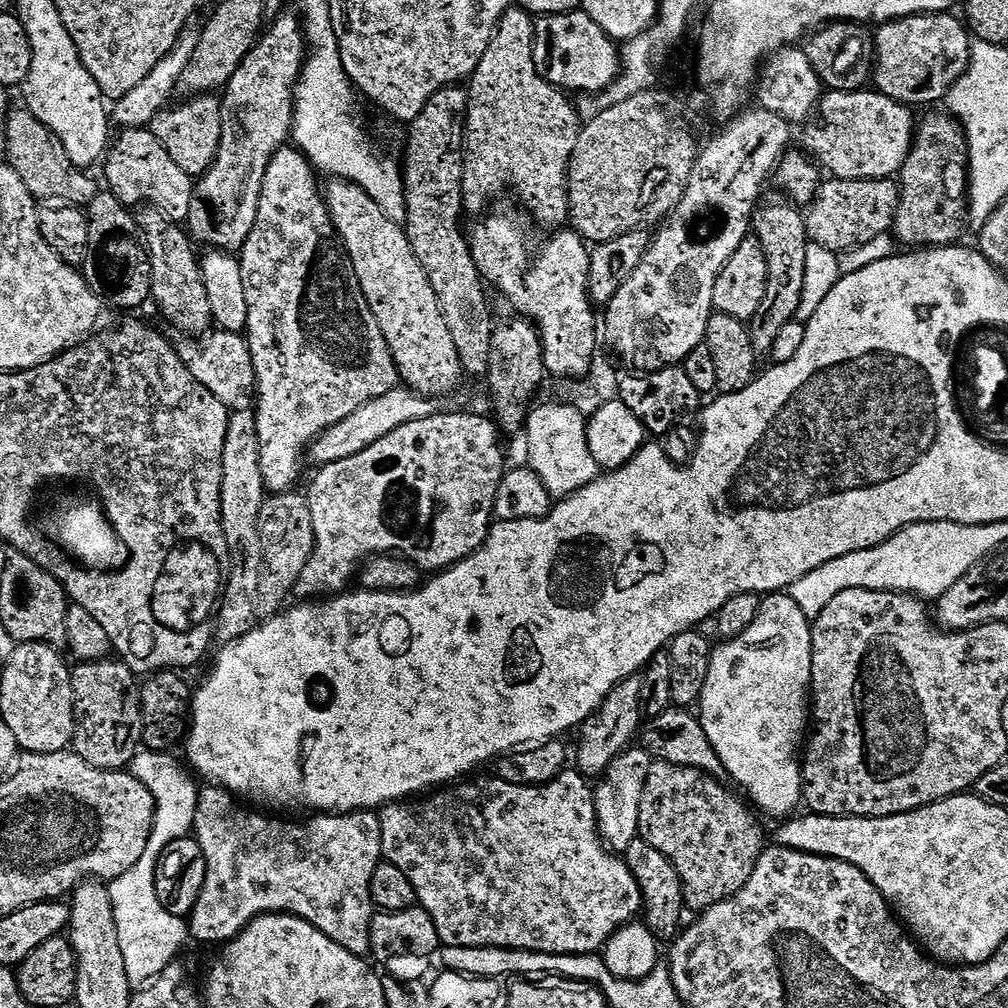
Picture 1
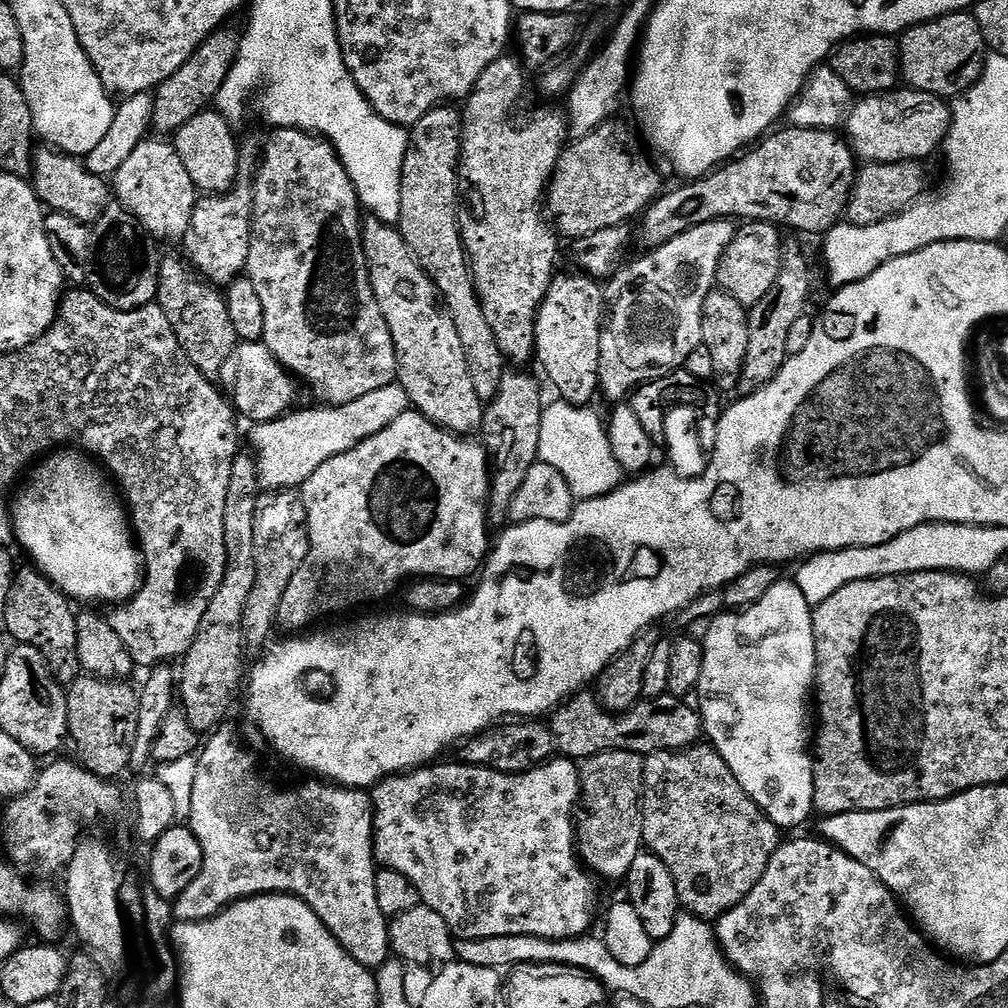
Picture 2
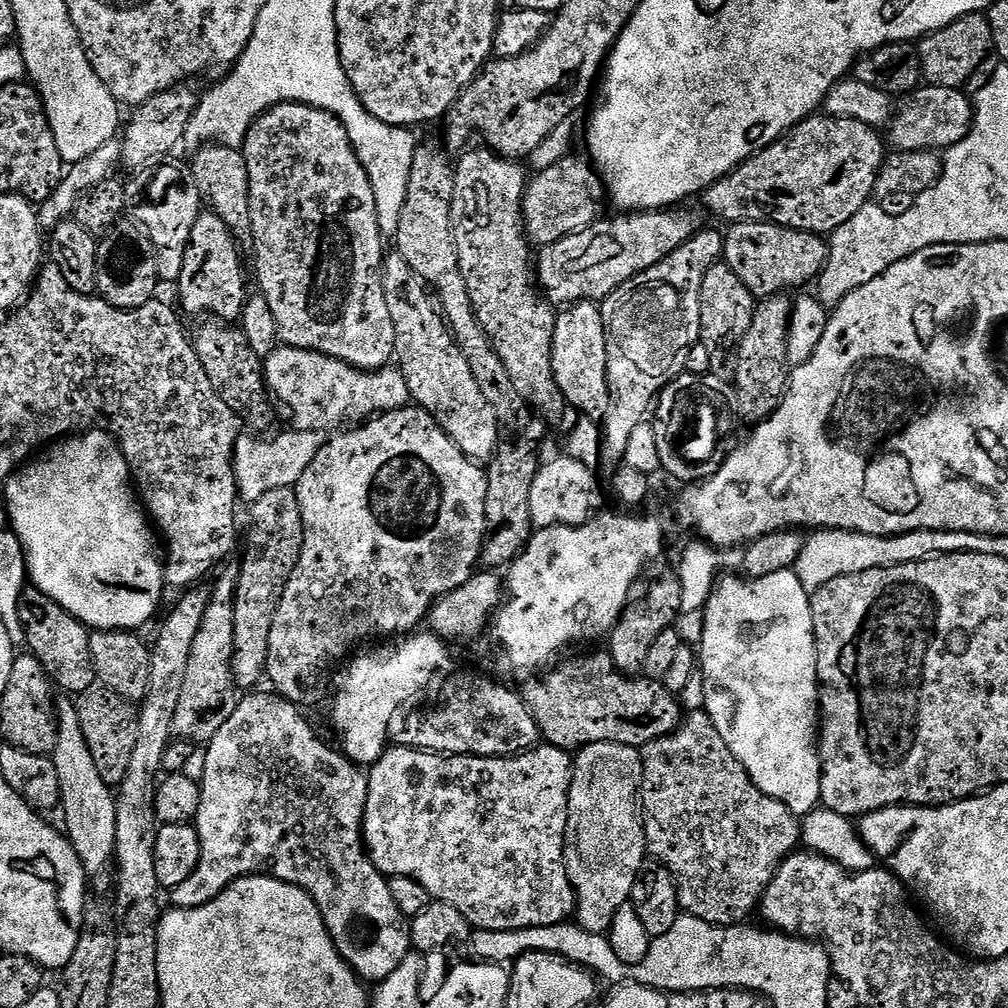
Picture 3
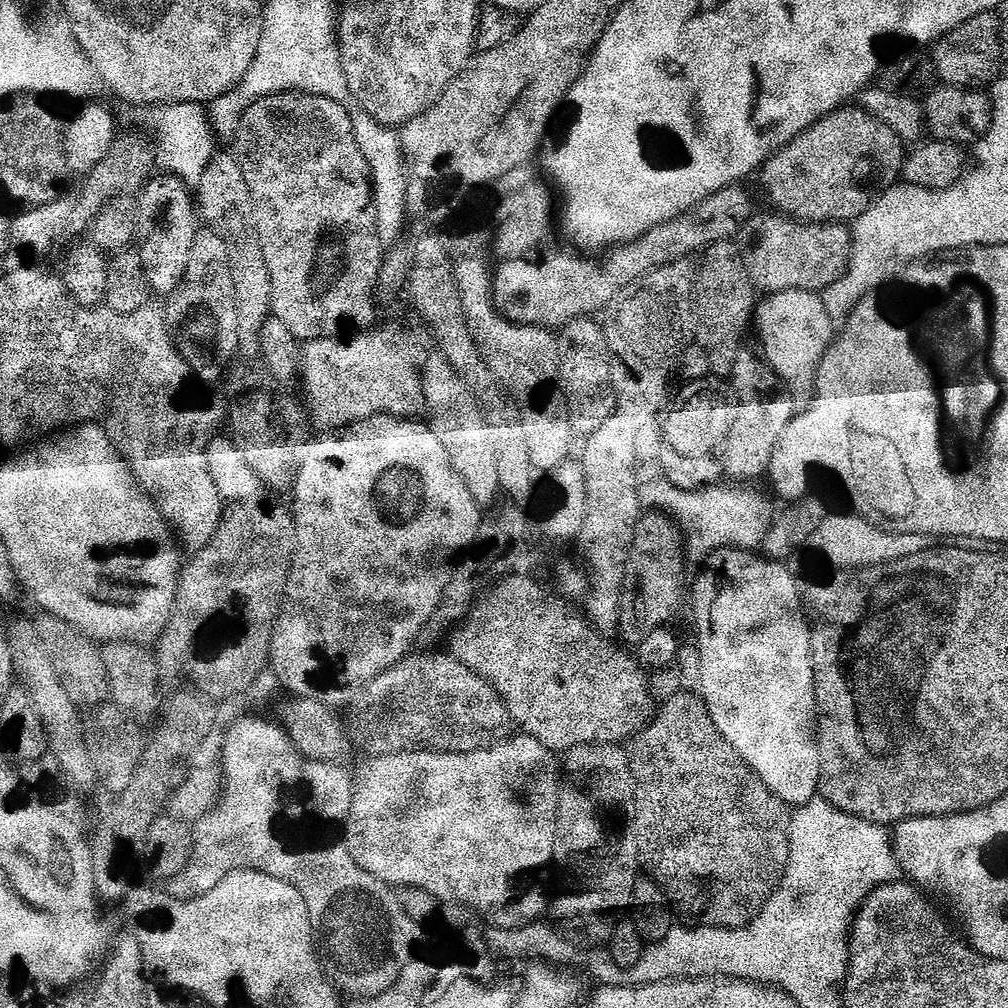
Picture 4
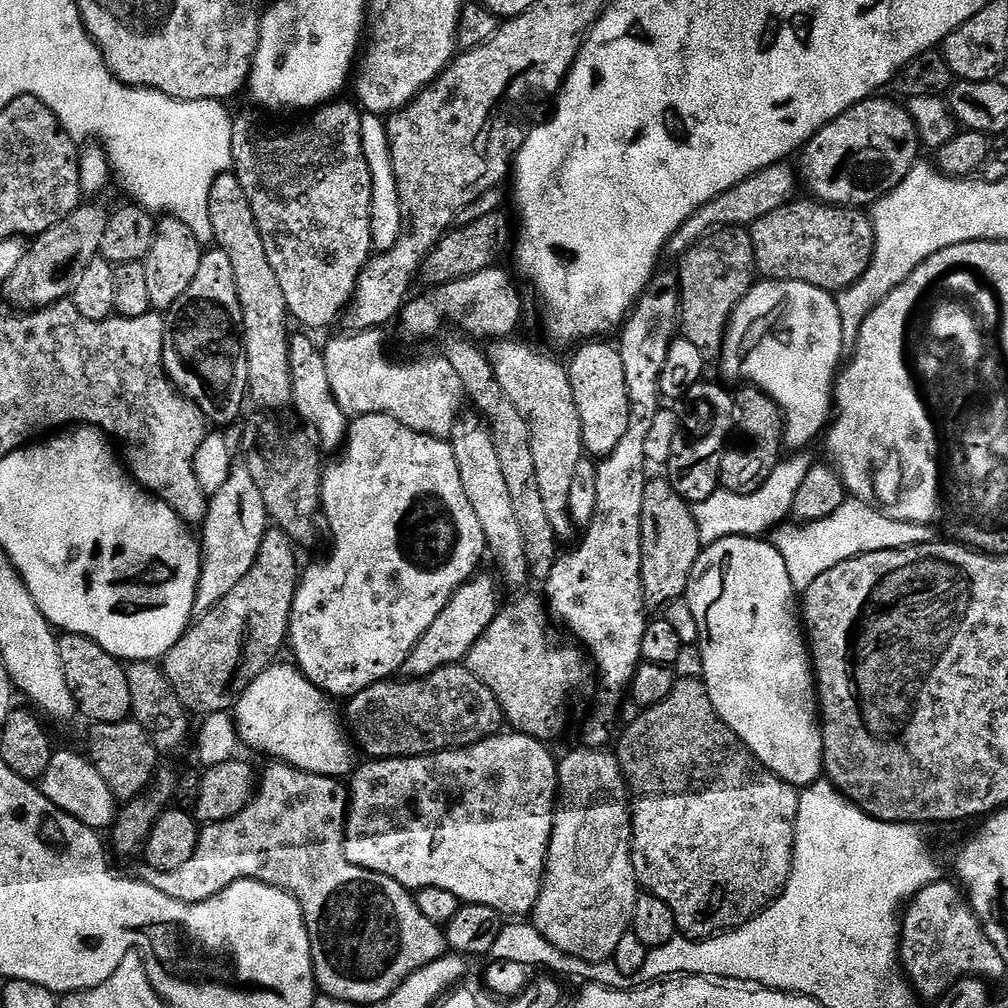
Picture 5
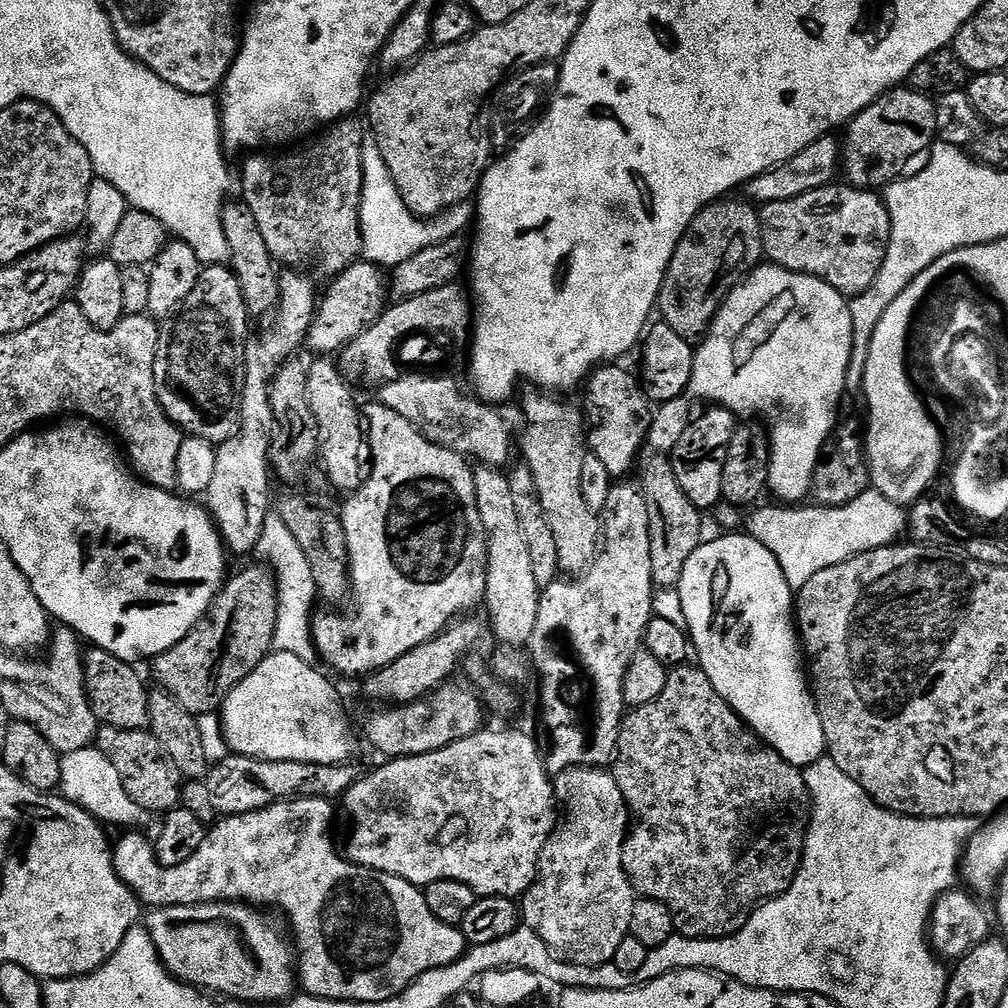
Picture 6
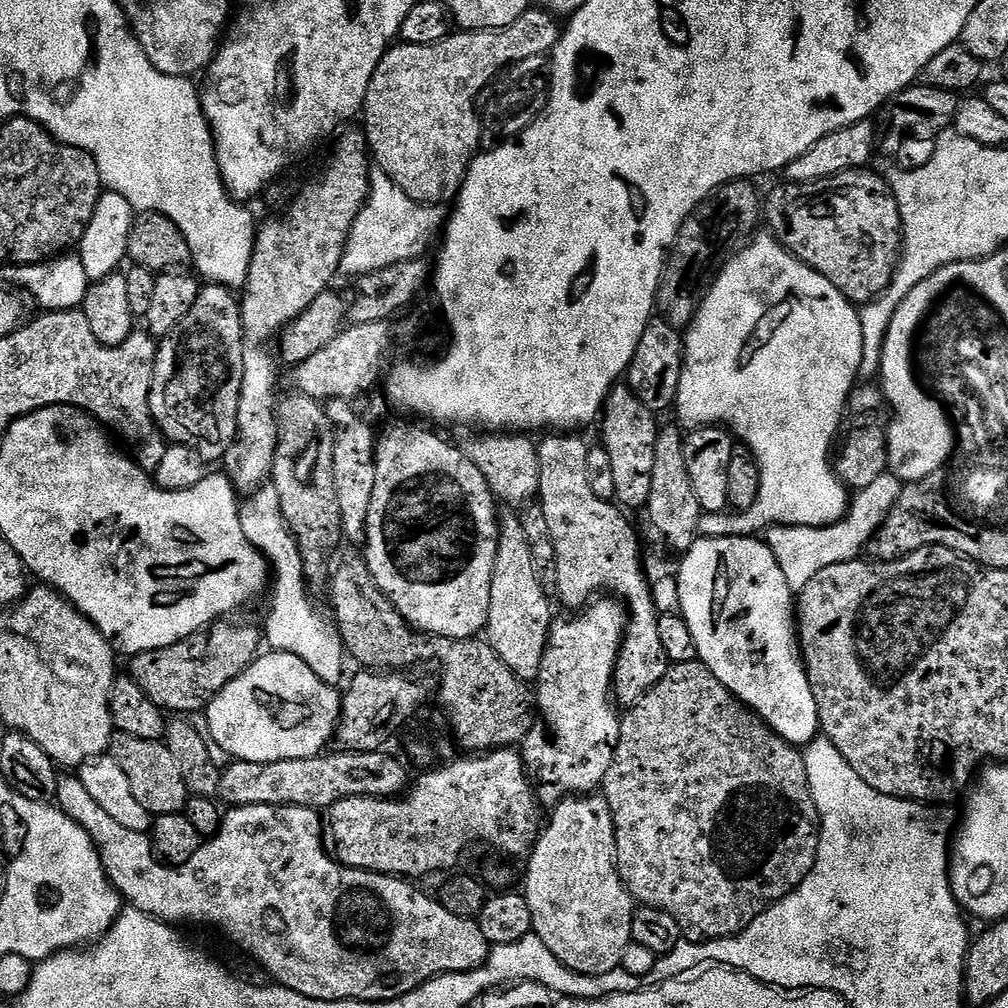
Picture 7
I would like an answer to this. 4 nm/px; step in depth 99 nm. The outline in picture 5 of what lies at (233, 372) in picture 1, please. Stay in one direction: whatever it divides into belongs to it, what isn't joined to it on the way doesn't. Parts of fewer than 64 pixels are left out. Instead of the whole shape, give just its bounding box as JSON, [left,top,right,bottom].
[323,330,466,437]

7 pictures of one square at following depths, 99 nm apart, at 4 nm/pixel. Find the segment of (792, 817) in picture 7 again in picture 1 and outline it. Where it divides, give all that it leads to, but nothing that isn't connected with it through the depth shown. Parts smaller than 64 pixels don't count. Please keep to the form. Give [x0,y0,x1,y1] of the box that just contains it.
[639,762,766,914]

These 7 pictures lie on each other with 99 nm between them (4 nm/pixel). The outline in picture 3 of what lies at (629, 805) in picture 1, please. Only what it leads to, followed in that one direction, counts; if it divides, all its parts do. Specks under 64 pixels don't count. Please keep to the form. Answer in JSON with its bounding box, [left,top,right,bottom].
[564,742,648,936]

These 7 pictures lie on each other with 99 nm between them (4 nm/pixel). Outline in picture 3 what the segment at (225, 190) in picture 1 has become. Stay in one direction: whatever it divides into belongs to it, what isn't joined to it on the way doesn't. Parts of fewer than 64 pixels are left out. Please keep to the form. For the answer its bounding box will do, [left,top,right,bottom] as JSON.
[178,210,250,321]

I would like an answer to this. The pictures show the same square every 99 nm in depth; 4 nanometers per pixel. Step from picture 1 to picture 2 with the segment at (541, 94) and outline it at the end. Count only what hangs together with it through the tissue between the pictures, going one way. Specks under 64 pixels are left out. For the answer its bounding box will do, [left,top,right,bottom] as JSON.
[460,56,569,366]

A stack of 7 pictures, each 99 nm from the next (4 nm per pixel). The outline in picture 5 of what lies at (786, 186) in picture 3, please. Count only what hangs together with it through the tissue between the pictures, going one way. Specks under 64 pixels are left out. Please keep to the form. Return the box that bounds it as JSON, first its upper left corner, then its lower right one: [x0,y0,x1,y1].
[798,98,922,209]

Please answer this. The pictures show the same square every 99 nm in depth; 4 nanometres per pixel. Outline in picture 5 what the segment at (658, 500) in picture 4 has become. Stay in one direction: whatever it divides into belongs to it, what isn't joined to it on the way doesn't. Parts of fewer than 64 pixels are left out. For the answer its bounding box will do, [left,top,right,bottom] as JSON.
[692,448,816,545]

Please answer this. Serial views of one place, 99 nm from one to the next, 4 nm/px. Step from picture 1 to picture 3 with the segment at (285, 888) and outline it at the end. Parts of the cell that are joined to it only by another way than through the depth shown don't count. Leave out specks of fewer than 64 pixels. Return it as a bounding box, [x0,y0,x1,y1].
[171,690,410,982]

